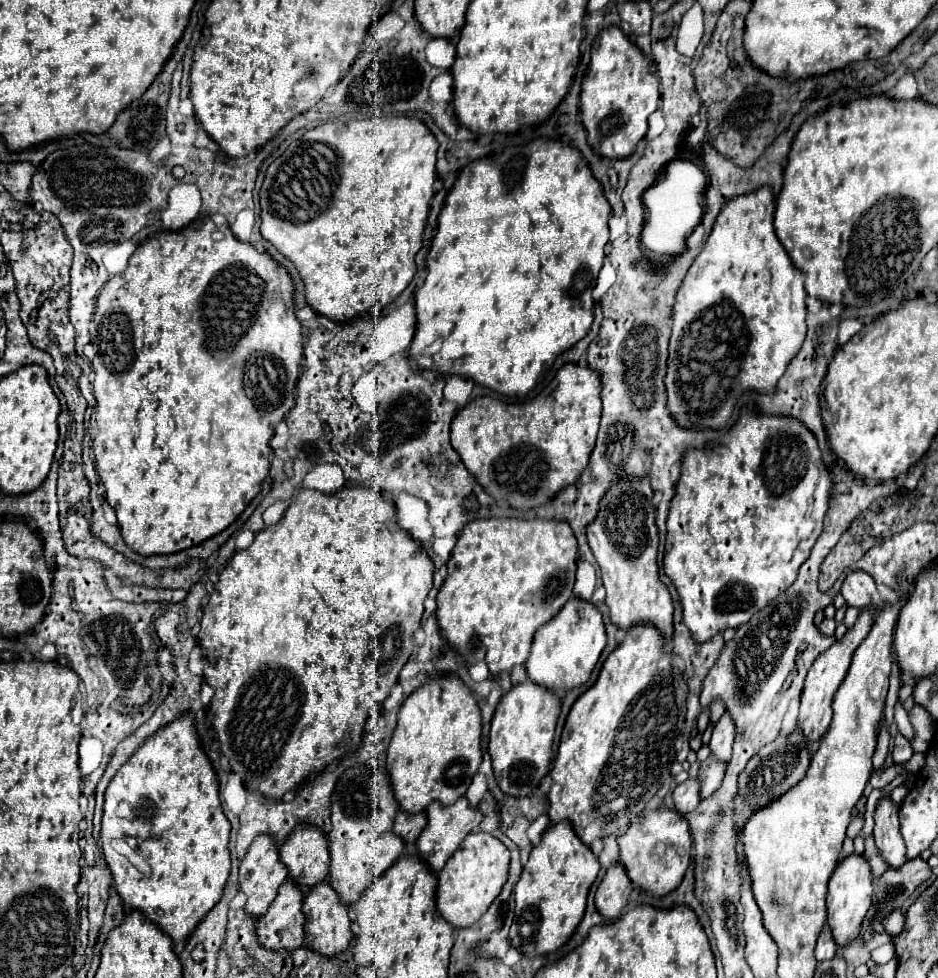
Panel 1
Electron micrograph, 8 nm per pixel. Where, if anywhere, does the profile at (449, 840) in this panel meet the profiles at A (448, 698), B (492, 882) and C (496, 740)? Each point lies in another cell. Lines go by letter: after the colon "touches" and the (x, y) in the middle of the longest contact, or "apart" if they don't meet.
A: touches (442, 804)
B: touches (456, 848)
C: apart

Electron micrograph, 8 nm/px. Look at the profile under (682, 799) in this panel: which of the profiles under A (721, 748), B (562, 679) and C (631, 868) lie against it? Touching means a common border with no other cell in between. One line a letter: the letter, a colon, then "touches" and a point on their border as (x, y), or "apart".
A: apart
B: apart
C: touches (678, 813)

